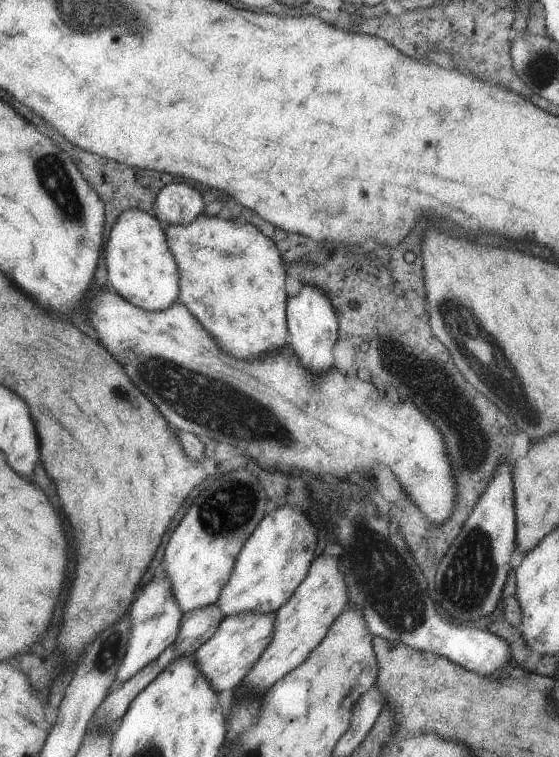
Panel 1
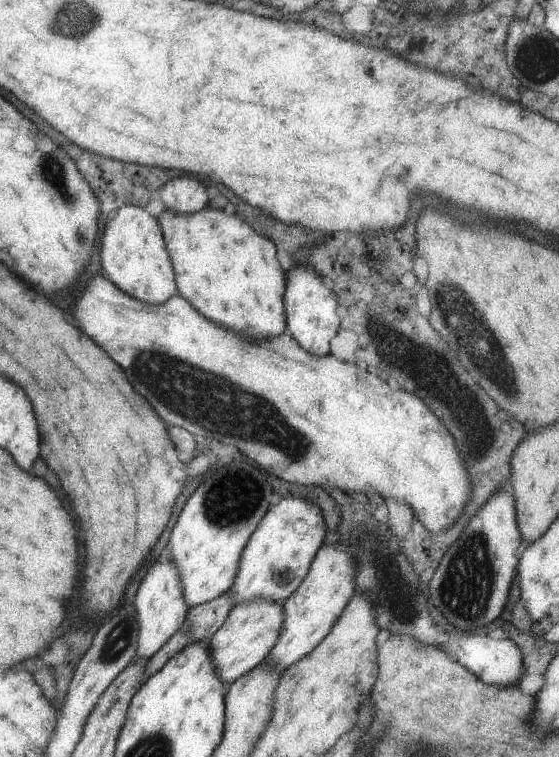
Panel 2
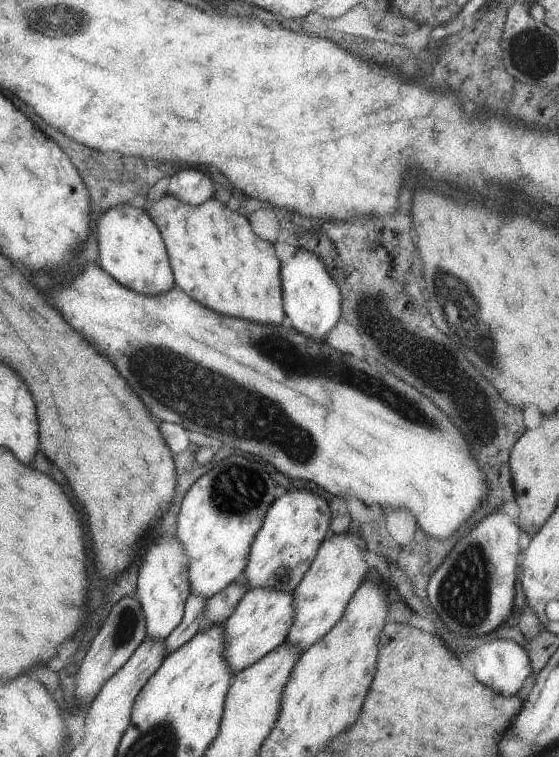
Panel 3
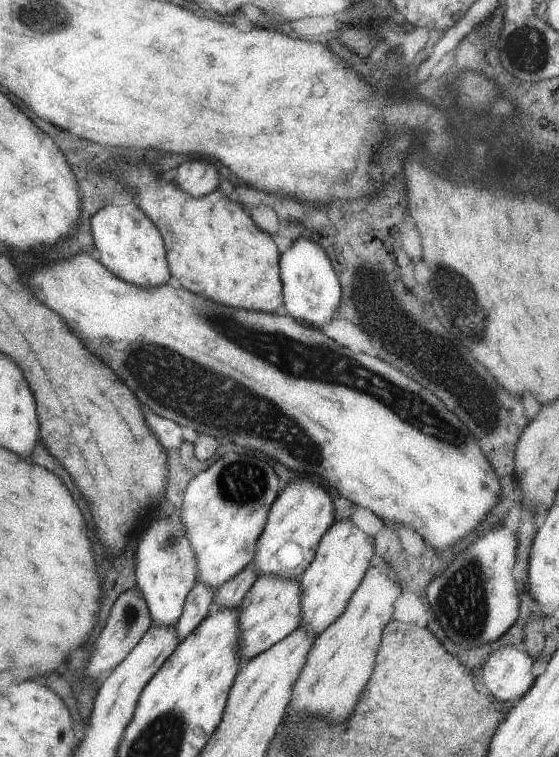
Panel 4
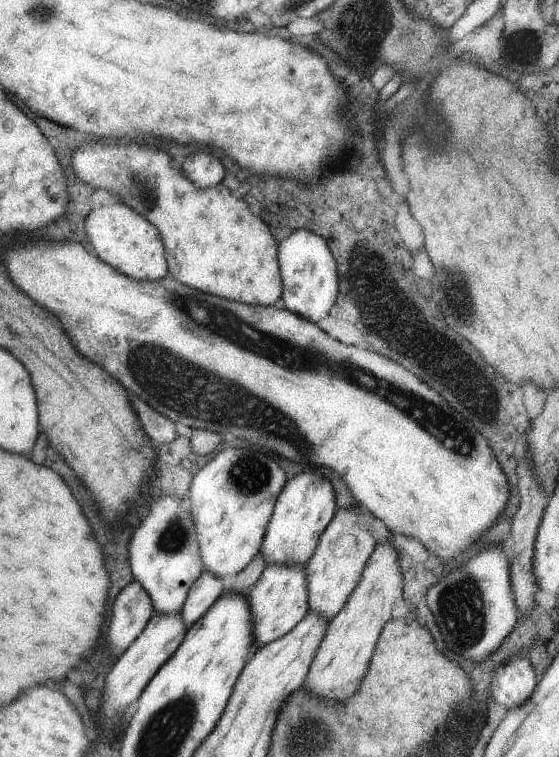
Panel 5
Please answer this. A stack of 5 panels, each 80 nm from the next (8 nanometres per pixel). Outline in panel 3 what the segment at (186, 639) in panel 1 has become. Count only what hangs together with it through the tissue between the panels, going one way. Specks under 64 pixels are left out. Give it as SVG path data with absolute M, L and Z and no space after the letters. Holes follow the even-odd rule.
M233 581L224 586L219 592L213 594L206 600L203 620L199 631L213 623L221 623L231 614L235 605L245 594L246 586L242 582Z

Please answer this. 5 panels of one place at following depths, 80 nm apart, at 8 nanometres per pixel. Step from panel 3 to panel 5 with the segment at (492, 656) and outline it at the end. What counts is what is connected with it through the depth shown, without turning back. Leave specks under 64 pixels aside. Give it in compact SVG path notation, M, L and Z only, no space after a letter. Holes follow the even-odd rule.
M511 656L503 665L497 667L491 675L490 696L494 702L505 709L514 709L531 696L538 683L531 669L529 659Z

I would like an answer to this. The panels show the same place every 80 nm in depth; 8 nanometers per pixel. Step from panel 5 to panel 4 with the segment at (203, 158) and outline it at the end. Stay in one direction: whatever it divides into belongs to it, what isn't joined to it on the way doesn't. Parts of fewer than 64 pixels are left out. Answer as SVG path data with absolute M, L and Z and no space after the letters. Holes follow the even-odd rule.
M185 160L175 170L175 184L194 197L215 190L217 182L219 182L219 176L215 166L203 160Z

